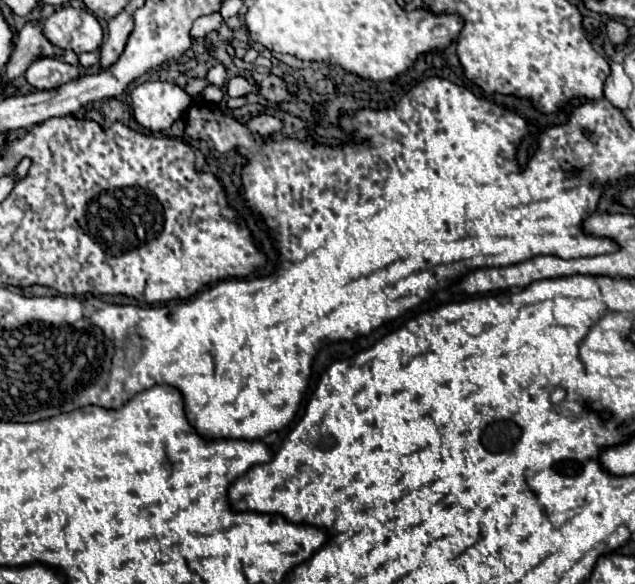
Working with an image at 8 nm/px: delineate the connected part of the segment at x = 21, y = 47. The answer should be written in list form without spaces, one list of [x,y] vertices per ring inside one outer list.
[[[28,20],[24,24],[24,28],[18,32],[18,42],[14,46],[12,58],[8,60],[2,82],[6,84],[6,82],[12,82],[14,78],[22,76],[34,60],[44,58],[44,56],[60,58],[62,62],[68,62],[68,64],[78,64],[78,56],[74,52],[66,52],[66,50],[50,44],[50,40],[44,36],[42,24],[38,20]]]

